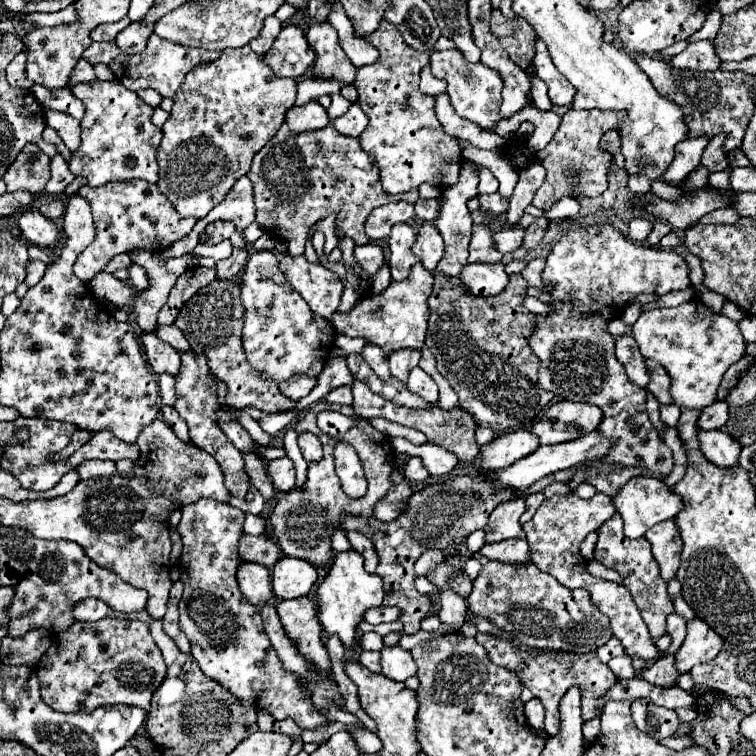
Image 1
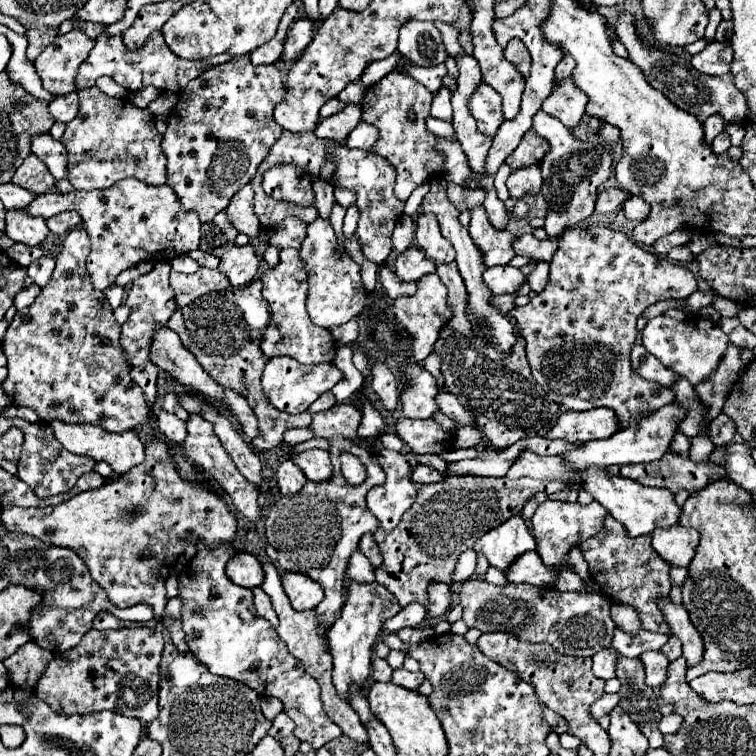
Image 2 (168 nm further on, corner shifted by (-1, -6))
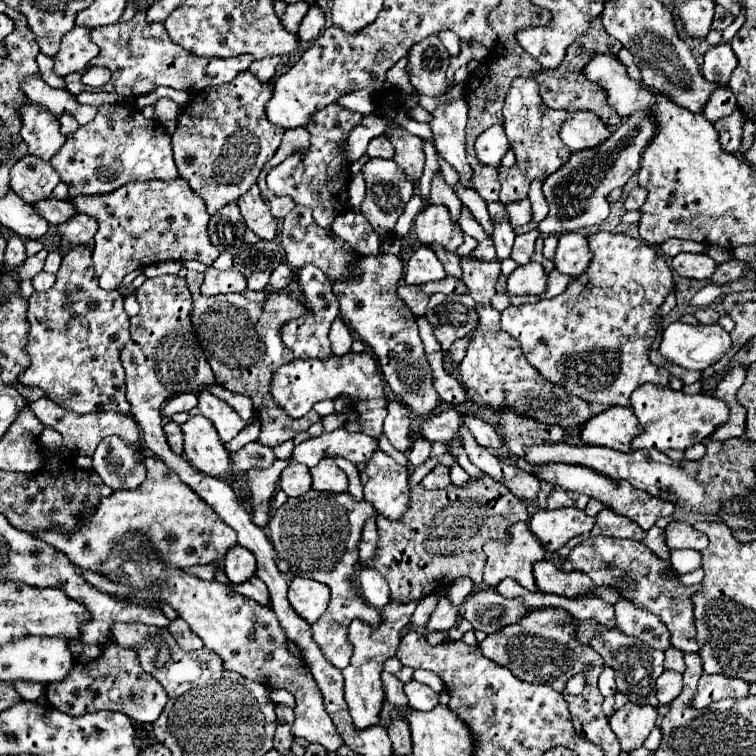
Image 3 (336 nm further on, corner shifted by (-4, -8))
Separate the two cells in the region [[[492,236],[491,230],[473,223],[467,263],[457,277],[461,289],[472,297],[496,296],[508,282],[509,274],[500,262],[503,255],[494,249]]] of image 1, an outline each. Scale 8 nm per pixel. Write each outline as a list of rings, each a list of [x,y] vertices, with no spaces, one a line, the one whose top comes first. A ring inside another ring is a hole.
[[[473,223],[471,242],[468,246],[468,264],[494,264],[501,261],[503,255],[494,249],[492,236],[491,230]]]
[[[497,262],[494,264],[468,264],[464,265],[457,281],[461,289],[472,297],[488,298],[500,294],[508,282],[507,272],[504,271],[505,264]]]

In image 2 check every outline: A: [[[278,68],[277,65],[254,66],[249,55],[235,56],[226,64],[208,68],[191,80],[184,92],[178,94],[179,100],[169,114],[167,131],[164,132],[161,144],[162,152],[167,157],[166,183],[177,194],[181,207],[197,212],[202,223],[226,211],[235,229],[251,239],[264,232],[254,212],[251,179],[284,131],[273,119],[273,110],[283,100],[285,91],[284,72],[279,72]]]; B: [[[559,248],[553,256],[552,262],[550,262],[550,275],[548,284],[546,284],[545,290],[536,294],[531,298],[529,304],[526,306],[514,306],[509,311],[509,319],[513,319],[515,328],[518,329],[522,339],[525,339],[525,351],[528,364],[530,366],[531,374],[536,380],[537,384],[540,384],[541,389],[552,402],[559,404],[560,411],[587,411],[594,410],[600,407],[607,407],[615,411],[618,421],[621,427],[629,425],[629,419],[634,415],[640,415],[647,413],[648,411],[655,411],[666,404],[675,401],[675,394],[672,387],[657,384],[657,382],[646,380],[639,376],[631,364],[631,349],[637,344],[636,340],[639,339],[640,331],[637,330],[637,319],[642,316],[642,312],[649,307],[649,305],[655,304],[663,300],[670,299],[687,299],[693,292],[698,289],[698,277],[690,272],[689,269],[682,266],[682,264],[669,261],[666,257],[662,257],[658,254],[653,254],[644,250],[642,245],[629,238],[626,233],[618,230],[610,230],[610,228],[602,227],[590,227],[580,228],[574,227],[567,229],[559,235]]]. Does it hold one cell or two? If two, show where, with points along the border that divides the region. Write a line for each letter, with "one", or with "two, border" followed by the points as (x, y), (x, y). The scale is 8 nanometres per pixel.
A: two, border (249, 184), (246, 183), (230, 199), (226, 205), (226, 210)
B: one

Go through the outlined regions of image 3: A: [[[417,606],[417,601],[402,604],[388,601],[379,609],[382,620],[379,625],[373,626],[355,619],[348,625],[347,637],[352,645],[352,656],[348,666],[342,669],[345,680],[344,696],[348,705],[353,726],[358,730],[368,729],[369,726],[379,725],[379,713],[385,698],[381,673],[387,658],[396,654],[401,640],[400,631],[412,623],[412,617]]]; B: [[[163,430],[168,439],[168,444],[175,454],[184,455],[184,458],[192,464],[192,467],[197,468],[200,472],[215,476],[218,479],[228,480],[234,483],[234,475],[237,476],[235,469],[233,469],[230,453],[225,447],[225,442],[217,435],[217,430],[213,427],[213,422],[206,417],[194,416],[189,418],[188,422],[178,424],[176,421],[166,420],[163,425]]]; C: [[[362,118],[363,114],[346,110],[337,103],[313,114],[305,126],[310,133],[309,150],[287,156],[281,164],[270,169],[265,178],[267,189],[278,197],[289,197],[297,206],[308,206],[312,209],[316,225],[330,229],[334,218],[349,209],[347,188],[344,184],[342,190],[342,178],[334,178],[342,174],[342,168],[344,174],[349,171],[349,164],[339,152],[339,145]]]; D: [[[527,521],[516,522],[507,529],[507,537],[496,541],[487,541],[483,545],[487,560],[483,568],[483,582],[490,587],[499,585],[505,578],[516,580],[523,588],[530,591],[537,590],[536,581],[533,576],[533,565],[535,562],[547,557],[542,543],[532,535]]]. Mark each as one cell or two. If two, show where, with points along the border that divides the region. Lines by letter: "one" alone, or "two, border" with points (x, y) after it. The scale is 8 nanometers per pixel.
A: one
B: two, border (181, 424), (182, 439), (183, 454)
C: one
D: one

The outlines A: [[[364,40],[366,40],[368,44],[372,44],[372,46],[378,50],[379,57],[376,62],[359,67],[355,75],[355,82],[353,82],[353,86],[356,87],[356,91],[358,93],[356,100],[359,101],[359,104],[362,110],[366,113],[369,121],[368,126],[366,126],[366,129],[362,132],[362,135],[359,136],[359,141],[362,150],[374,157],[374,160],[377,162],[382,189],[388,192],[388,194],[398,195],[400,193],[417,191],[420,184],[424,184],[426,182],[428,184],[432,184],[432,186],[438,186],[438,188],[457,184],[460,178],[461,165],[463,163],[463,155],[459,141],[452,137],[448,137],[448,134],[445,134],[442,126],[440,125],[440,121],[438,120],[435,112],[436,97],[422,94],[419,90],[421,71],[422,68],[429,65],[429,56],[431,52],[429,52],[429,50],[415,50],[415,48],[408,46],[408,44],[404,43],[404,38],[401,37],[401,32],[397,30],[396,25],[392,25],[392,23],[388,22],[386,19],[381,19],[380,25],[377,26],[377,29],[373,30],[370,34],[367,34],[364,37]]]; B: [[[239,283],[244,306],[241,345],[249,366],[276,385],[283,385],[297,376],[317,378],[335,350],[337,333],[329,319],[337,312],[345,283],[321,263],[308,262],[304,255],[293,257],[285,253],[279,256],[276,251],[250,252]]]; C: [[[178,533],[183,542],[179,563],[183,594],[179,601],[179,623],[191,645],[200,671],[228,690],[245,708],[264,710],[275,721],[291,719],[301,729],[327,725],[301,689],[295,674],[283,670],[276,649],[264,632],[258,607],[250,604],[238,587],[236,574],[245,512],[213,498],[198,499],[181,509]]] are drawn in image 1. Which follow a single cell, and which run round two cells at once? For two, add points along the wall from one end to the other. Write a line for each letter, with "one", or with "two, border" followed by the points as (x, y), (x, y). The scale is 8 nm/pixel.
A: one
B: two, border (279, 256), (278, 268), (283, 273), (287, 284), (307, 303), (313, 312), (328, 319)
C: one

